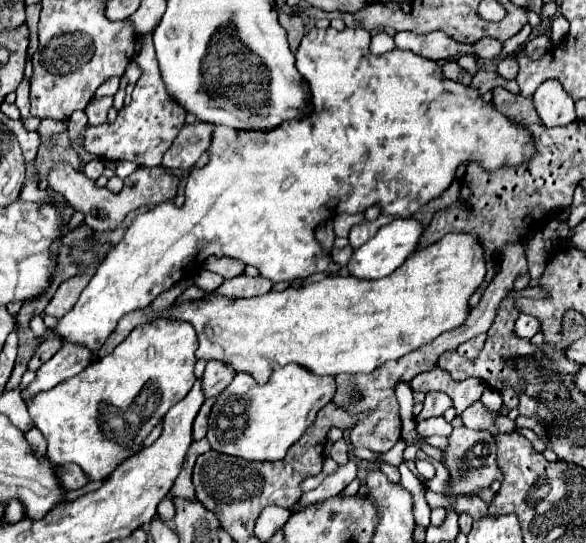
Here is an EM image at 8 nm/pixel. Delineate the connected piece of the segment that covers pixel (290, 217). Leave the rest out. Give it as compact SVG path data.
M312 28L304 38L302 44L296 52L296 66L298 72L304 76L304 80L310 86L312 92L312 104L316 102L316 112L312 112L310 116L302 118L302 120L292 120L292 122L284 122L274 130L268 132L254 132L254 130L232 130L232 128L222 128L218 126L212 138L212 146L208 148L212 158L204 168L192 168L190 178L188 178L188 188L186 188L186 202L184 206L168 206L168 204L158 204L154 208L150 208L146 214L140 214L132 220L132 224L128 226L122 242L118 242L102 260L102 264L98 266L98 272L94 274L94 278L90 280L90 284L82 290L78 302L74 304L74 308L62 316L56 324L56 328L52 330L62 342L70 342L70 344L80 344L86 346L90 352L96 352L104 340L110 336L110 332L114 330L114 326L118 324L118 320L132 312L132 310L140 310L146 308L158 294L162 294L164 290L168 290L170 286L174 286L178 280L188 278L196 272L196 264L202 264L208 256L228 256L228 258L236 258L242 260L250 266L256 266L260 270L260 274L272 282L284 282L284 280L296 280L296 278L308 278L312 274L324 272L324 274L336 274L340 270L340 266L336 262L332 262L332 256L328 256L328 252L322 252L322 246L316 242L314 238L314 230L322 220L332 218L338 212L348 212L348 214L358 214L364 212L368 206L374 204L382 204L382 214L394 214L400 218L410 218L418 208L422 208L424 204L428 204L432 198L440 196L456 178L456 168L460 162L480 162L482 168L486 170L496 170L500 166L516 166L522 164L526 160L530 160L536 150L534 150L534 142L528 134L526 128L510 122L506 116L502 116L490 102L484 102L482 96L478 96L478 92L470 86L462 86L460 82L452 82L446 80L442 74L442 66L438 62L426 60L422 56L410 54L406 50L392 50L386 52L382 56L374 56L370 54L369 45L371 40L370 32L363 28L345 28L342 32L334 30L334 28L326 28L326 30L318 30Z

